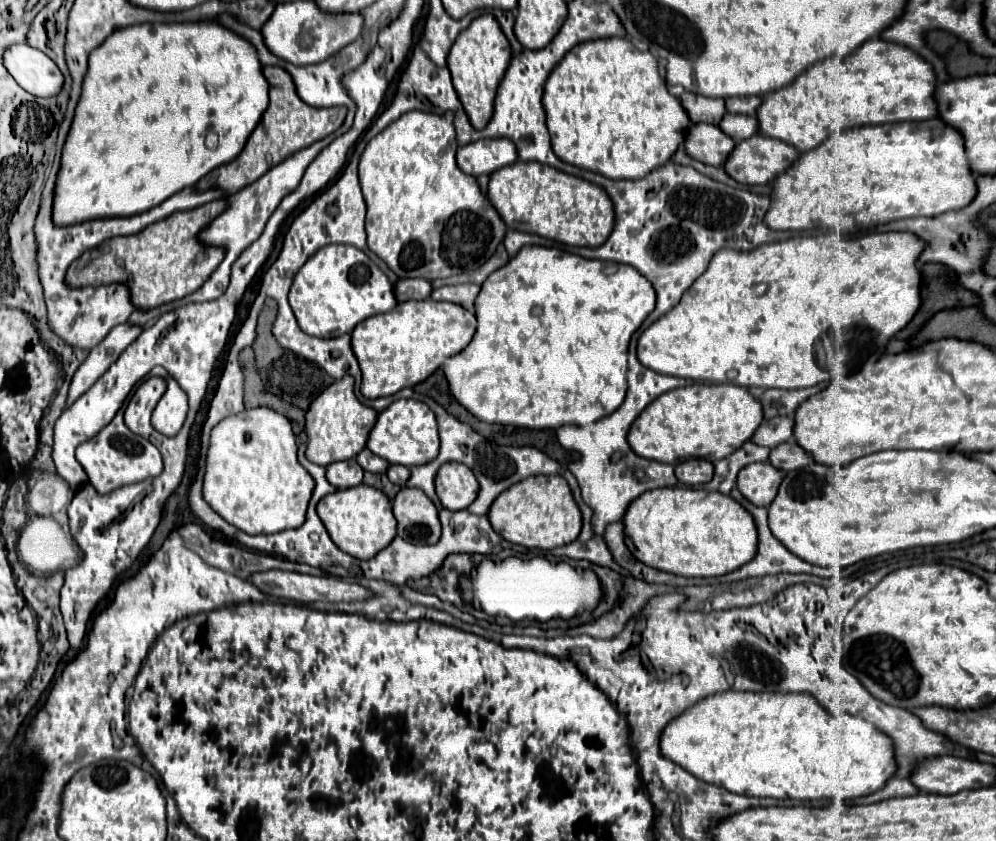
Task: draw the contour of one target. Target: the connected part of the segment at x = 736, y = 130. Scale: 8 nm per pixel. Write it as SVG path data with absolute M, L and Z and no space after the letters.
M725 114L723 120L719 122L719 128L731 136L735 142L741 142L753 134L759 132L759 122L755 116L745 116L745 114Z

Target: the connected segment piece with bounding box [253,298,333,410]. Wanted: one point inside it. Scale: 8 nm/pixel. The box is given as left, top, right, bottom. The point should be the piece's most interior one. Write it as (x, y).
(295, 380)

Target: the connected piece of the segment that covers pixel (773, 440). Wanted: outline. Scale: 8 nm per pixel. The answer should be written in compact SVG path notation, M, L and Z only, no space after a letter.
M775 416L759 424L755 434L751 436L751 442L765 448L775 448L777 444L787 442L791 436L793 436L793 420L787 416Z

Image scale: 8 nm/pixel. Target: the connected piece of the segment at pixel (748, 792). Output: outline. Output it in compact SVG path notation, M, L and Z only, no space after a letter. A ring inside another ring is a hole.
M721 692L707 696L707 700L699 700L699 704L693 704L671 720L659 738L661 754L699 780L735 794L759 798L851 800L883 788L897 770L891 740L883 732L861 718L829 714L811 694Z

